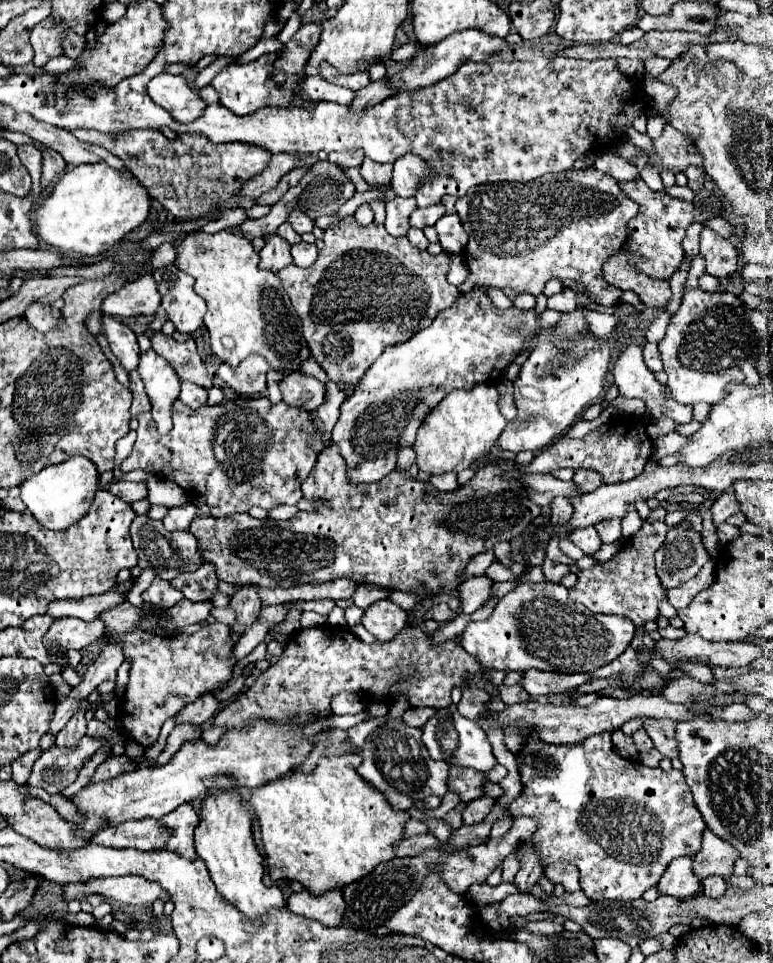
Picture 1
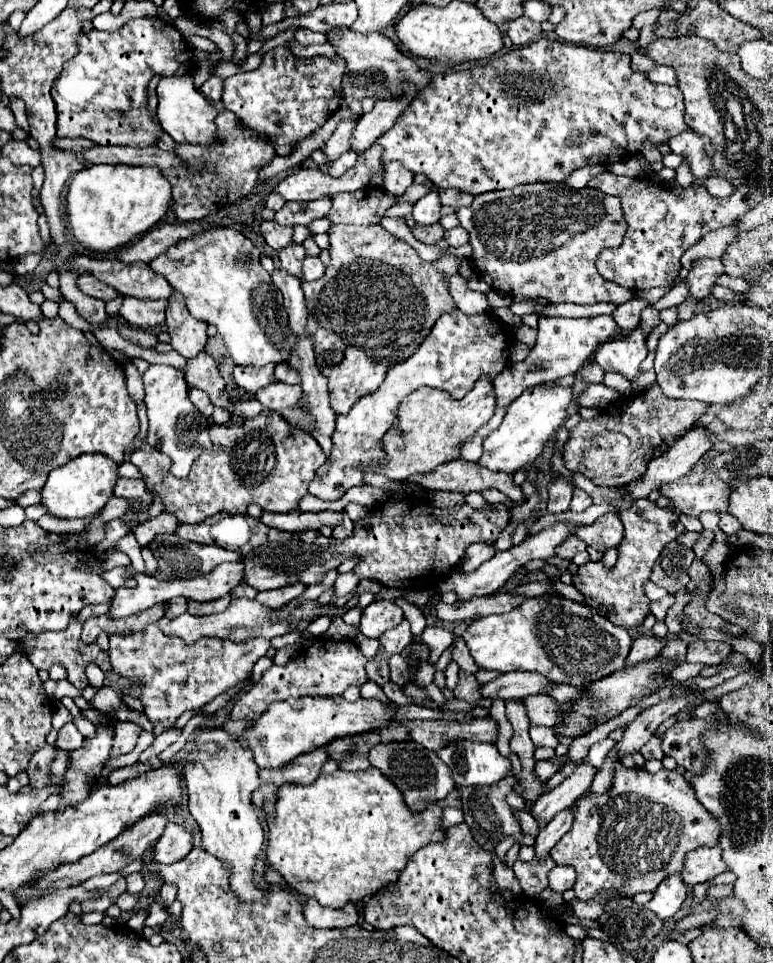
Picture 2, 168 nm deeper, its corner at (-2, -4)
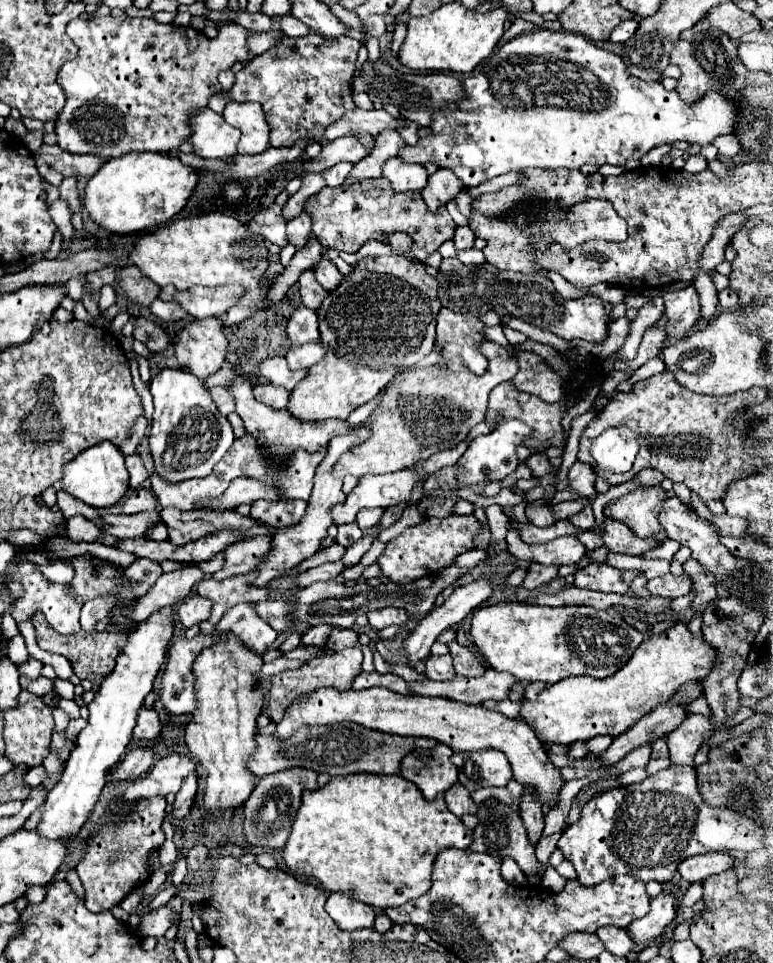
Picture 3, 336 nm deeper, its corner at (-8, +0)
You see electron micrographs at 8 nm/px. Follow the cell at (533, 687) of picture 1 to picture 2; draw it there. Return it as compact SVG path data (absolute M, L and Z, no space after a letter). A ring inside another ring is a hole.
M508 672L500 678L482 684L480 692L484 698L502 698L502 700L514 700L514 698L528 698L534 694L548 694L556 682L548 682L542 678L542 674L532 672Z

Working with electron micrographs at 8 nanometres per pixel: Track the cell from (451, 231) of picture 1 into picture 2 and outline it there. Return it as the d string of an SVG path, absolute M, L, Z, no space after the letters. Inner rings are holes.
M456 226L456 228L448 230L448 232L444 232L444 240L448 242L448 246L458 248L458 246L468 244L468 232L462 230L462 226Z

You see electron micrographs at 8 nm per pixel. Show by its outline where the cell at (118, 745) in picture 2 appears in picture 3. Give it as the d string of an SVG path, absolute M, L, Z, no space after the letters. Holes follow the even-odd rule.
M142 708L138 712L138 722L134 728L134 740L138 742L148 742L158 738L162 732L162 722L160 716L154 708Z

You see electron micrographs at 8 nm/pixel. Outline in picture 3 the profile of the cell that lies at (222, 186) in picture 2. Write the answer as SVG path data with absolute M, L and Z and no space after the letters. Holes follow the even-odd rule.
M228 102L224 114L228 124L238 126L242 132L238 154L260 154L268 146L270 128L264 120L262 106L258 102Z

